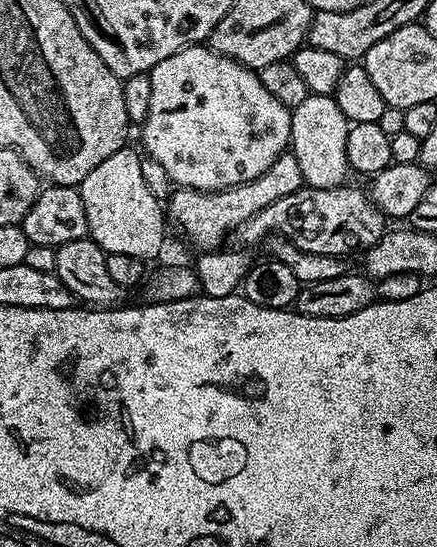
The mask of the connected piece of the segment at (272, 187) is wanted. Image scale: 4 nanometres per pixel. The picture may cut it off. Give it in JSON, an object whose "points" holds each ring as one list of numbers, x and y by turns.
{"points":[[292,151,281,153,275,162,259,178,251,178,251,182,243,182,239,186,224,188,222,192,200,192,194,188,174,187,167,200,167,220,173,224,197,247,198,253,216,252,232,237,234,230,241,222,247,222,251,214,259,214,271,202,279,202,279,198,287,198,287,194,295,194,305,184,300,173,299,163]]}

